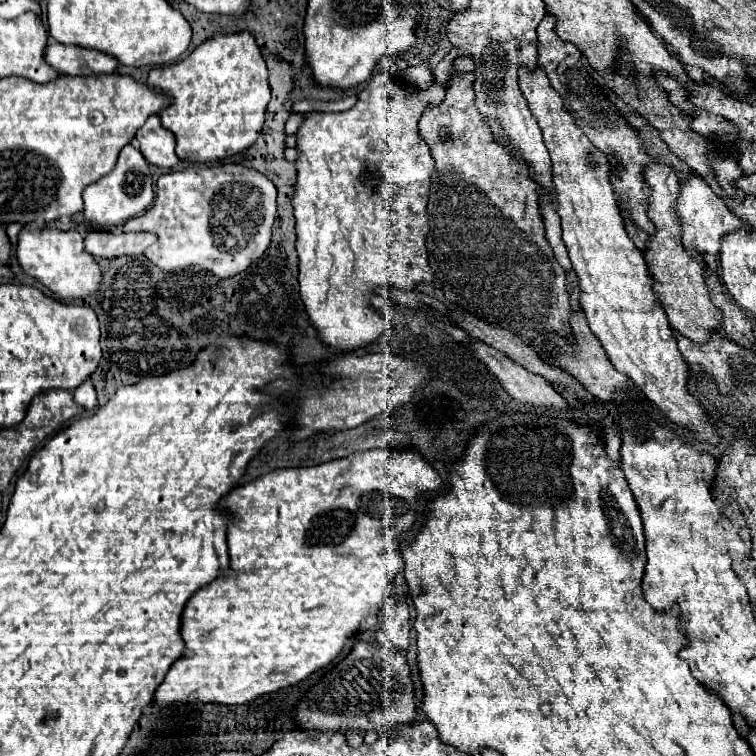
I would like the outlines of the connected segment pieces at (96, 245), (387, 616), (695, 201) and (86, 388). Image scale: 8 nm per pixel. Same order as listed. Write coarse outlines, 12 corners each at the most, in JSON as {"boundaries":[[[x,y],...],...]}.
{"boundaries":[[[152,232],[84,234],[98,258],[138,256],[156,242]],[[392,598],[380,612],[382,628],[398,650],[408,648],[408,606]],[[700,176],[682,184],[682,244],[720,254],[748,228]],[[90,380],[74,390],[74,402],[86,410],[96,406]]]}

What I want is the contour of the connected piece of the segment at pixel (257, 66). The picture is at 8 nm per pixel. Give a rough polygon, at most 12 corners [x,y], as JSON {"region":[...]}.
{"region":[[248,32],[148,84],[172,104],[136,132],[160,168],[250,148],[270,102]]}

